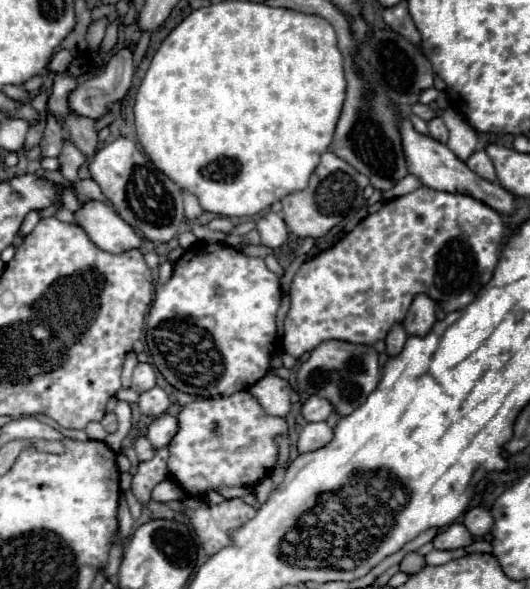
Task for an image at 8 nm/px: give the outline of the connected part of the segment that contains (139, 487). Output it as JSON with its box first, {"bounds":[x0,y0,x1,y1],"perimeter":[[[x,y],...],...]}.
{"bounds":[132,447,168,505],"perimeter":[[[162,447],[160,451],[156,451],[156,455],[150,461],[140,463],[138,473],[132,479],[132,493],[138,499],[140,505],[146,505],[152,501],[152,489],[168,479],[168,467],[166,467],[166,459],[168,459],[168,447]]]}

